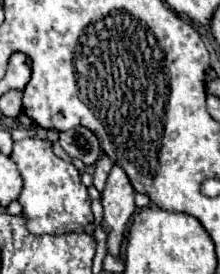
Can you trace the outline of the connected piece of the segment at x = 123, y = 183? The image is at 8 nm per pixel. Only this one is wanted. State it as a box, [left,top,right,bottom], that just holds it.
[102,164,134,254]

